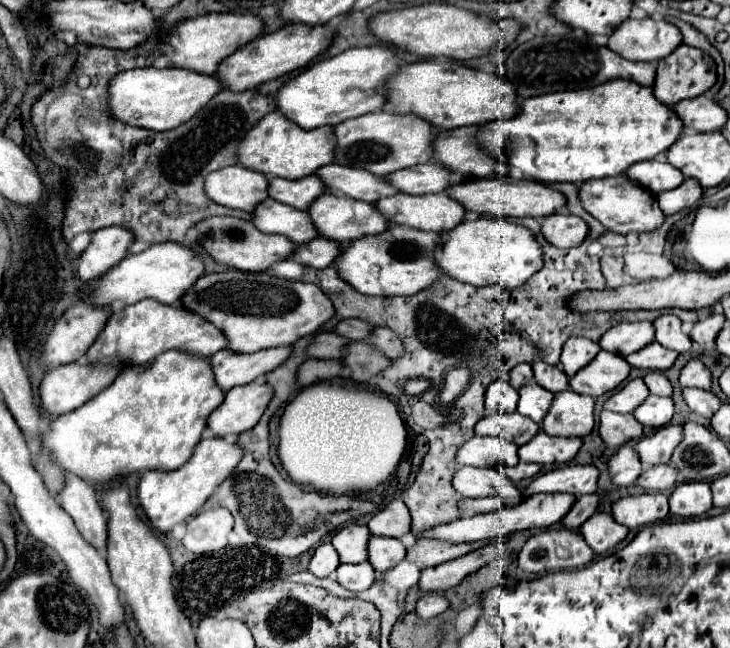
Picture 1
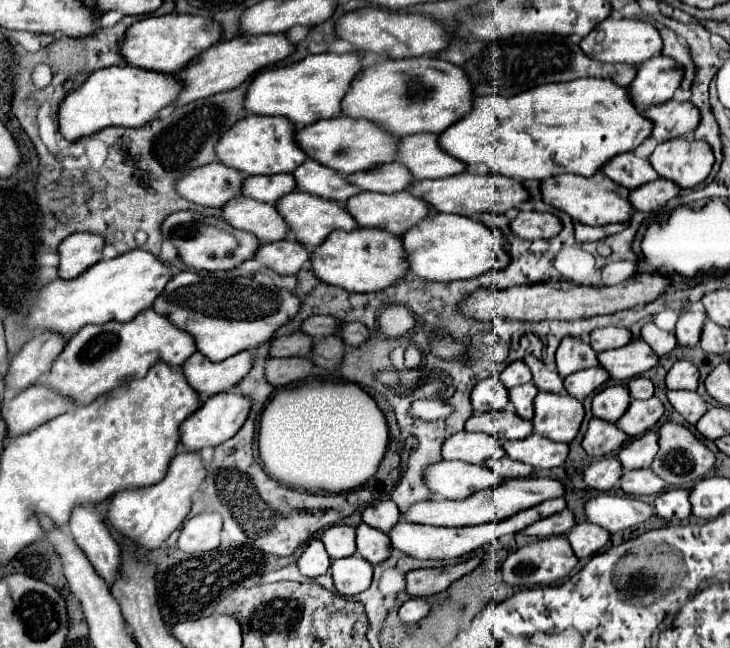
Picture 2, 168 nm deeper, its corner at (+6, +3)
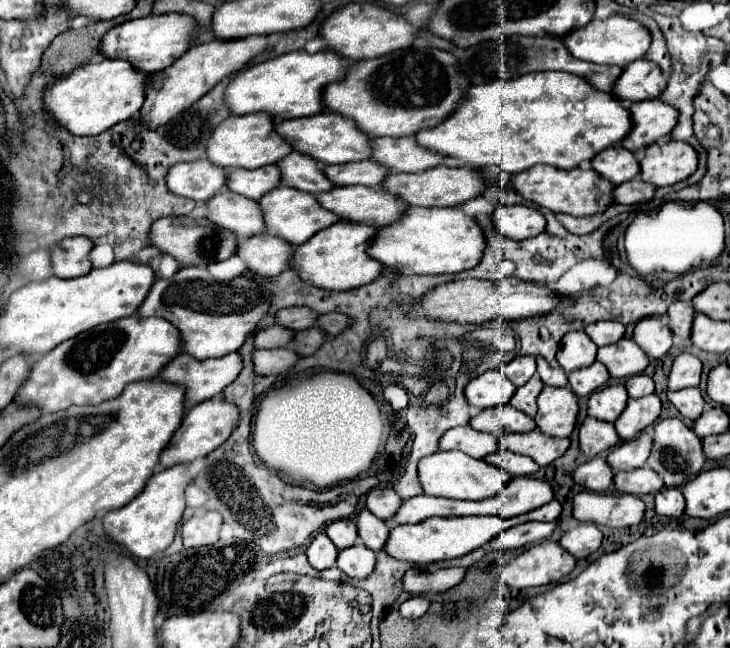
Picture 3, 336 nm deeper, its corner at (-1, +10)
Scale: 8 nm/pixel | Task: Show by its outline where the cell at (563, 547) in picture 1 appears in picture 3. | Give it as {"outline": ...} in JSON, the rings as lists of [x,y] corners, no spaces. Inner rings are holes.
{"outline":[[[543,540],[515,556],[501,570],[501,580],[509,588],[537,588],[561,580],[575,568],[575,558],[557,542]]]}

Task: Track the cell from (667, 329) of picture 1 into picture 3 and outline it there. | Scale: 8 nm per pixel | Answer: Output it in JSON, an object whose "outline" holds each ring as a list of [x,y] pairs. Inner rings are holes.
{"outline":[[[643,318],[637,322],[633,330],[633,340],[639,344],[639,348],[653,360],[667,354],[671,348],[671,330],[667,324],[661,322],[661,318]]]}

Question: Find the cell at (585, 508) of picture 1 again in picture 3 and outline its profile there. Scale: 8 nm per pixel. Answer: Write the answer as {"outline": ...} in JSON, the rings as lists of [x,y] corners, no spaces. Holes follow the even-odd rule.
{"outline":[[[527,522],[515,528],[509,528],[507,532],[499,534],[493,542],[491,542],[491,550],[495,552],[507,552],[507,550],[517,550],[529,544],[537,544],[543,542],[545,538],[551,536],[551,532],[555,530],[557,522]]]}

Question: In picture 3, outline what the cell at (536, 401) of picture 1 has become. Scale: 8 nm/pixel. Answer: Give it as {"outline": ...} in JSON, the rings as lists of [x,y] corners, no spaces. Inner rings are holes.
{"outline":[[[535,374],[527,384],[523,384],[523,386],[517,388],[517,392],[513,394],[513,398],[511,398],[509,404],[533,418],[533,416],[537,414],[537,404],[535,404],[535,400],[537,400],[541,388],[543,388],[543,382],[541,382],[539,376]]]}

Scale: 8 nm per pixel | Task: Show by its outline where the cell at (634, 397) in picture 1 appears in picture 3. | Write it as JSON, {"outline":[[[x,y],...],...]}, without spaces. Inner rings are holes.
{"outline":[[[611,384],[589,396],[587,416],[603,420],[603,422],[615,422],[619,418],[619,414],[625,410],[625,404],[627,404],[625,386]]]}

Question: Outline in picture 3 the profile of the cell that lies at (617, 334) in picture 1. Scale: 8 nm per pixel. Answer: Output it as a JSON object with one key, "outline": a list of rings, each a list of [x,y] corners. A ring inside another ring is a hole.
{"outline":[[[609,320],[609,322],[593,322],[585,326],[587,336],[597,344],[597,346],[609,346],[615,344],[623,338],[625,334],[625,326],[617,320]]]}

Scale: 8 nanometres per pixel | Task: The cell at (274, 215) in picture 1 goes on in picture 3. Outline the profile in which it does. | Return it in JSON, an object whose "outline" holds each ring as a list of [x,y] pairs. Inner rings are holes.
{"outline":[[[223,190],[207,200],[207,220],[227,228],[239,240],[263,232],[263,216],[255,200]]]}

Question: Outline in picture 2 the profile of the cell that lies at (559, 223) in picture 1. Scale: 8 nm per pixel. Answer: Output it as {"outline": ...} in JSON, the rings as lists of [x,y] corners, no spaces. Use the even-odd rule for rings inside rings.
{"outline":[[[526,211],[518,213],[518,217],[510,223],[512,231],[522,239],[552,239],[562,231],[562,221],[552,213]]]}

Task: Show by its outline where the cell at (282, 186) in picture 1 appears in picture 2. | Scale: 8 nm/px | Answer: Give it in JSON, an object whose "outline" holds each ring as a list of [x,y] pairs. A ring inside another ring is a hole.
{"outline":[[[254,175],[246,177],[242,187],[242,195],[272,205],[292,191],[296,191],[296,181],[292,175]]]}

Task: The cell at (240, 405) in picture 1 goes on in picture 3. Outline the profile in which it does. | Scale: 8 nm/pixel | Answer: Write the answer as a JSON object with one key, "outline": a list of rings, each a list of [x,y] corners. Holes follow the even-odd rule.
{"outline":[[[223,398],[205,400],[205,402],[197,404],[197,406],[193,406],[185,414],[185,418],[183,418],[181,426],[177,428],[177,432],[173,434],[171,442],[161,452],[159,466],[161,468],[171,468],[175,464],[189,464],[195,458],[207,456],[209,452],[213,452],[217,446],[221,446],[229,438],[229,434],[233,432],[233,428],[235,428],[237,422],[239,422],[239,410],[235,408],[235,404],[225,402]]]}

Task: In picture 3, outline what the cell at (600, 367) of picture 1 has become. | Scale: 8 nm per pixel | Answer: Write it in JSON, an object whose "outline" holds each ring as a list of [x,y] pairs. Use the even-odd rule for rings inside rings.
{"outline":[[[595,362],[595,364],[587,366],[587,368],[579,368],[579,370],[569,374],[571,390],[577,396],[587,396],[587,394],[595,392],[597,388],[605,386],[607,382],[609,382],[609,372],[601,362]]]}

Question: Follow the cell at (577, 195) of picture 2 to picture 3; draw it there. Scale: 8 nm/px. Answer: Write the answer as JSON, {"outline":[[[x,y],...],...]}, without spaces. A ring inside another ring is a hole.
{"outline":[[[535,166],[527,172],[513,174],[513,190],[523,198],[529,200],[541,208],[547,208],[555,214],[563,212],[569,216],[593,216],[603,212],[609,204],[613,204],[611,190],[613,184],[603,180],[597,172],[591,168],[573,168],[573,170],[559,170],[553,166]]]}

